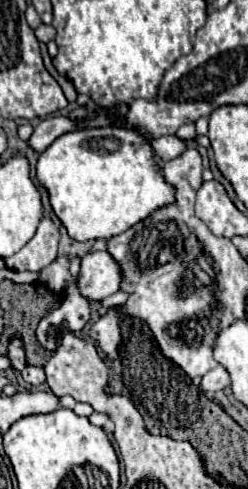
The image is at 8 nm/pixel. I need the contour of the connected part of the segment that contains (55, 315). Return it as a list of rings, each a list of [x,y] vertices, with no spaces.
[[[75,256],[71,258],[71,278],[73,282],[69,284],[67,292],[65,292],[65,302],[47,312],[45,318],[39,322],[37,326],[37,342],[45,348],[55,352],[57,350],[57,334],[55,330],[59,326],[63,326],[67,332],[81,332],[83,326],[89,322],[89,300],[85,300],[85,296],[81,296],[79,288],[77,288],[77,280],[79,280],[79,268],[81,268],[81,258]]]

